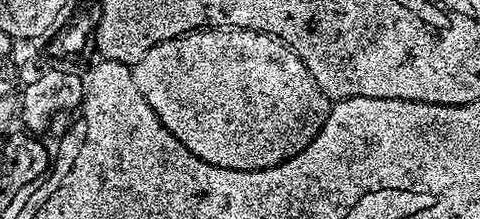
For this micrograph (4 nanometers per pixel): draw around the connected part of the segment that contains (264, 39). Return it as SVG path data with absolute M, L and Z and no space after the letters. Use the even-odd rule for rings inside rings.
M232 27L197 29L194 33L185 33L182 37L167 39L155 47L151 47L147 51L147 55L143 55L143 59L139 59L139 63L135 63L131 68L135 75L135 84L139 86L139 92L143 94L143 99L147 99L151 111L155 111L155 115L159 115L159 123L163 123L163 127L167 127L167 131L171 131L171 135L175 135L175 139L179 139L179 143L183 143L183 147L187 147L187 151L191 151L191 155L199 155L199 159L203 159L215 167L255 171L275 167L279 163L299 155L299 151L303 151L303 147L307 147L307 143L311 143L311 139L315 139L315 135L319 135L323 123L327 123L327 115L331 108L329 97L321 90L319 83L315 83L315 79L311 75L311 71L307 71L303 59L299 59L299 55L294 49L290 49L285 42L274 37L272 33L260 33L250 29Z

